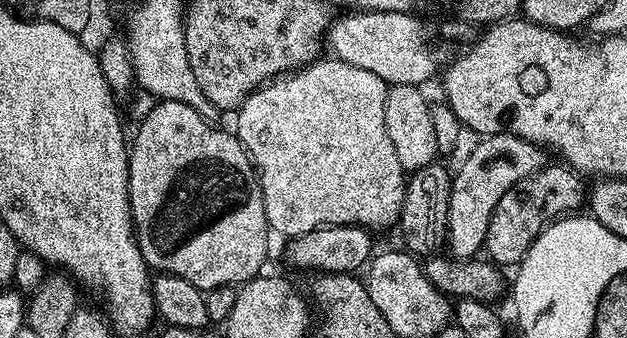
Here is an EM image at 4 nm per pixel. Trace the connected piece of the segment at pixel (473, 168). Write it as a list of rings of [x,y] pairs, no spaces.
[[[508,132],[485,136],[478,142],[480,144],[464,158],[459,169],[454,169],[451,177],[445,248],[455,260],[469,260],[484,251],[489,234],[489,218],[493,218],[497,202],[501,202],[501,198],[505,198],[505,194],[509,194],[517,182],[549,164],[548,153],[540,145]]]

